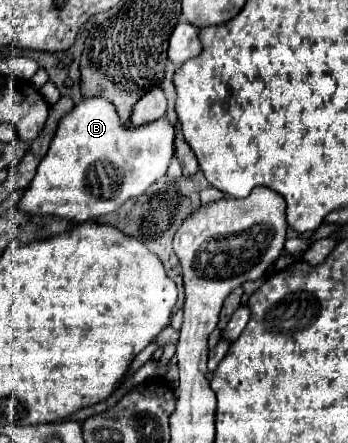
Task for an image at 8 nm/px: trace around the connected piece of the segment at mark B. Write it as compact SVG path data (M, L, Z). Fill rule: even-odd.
M85 98L61 118L47 156L17 208L23 214L59 216L75 224L115 212L129 198L141 196L167 172L173 156L175 126L161 118L157 122L129 128L121 126L113 104L105 98Z

